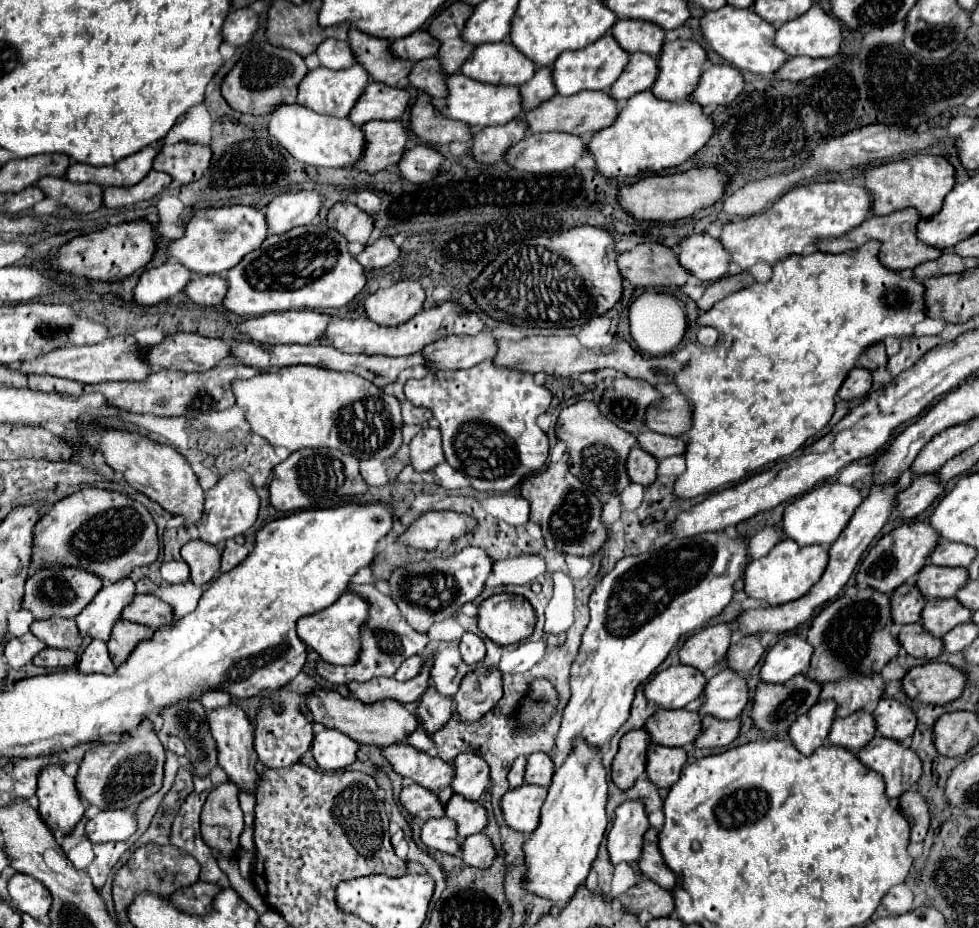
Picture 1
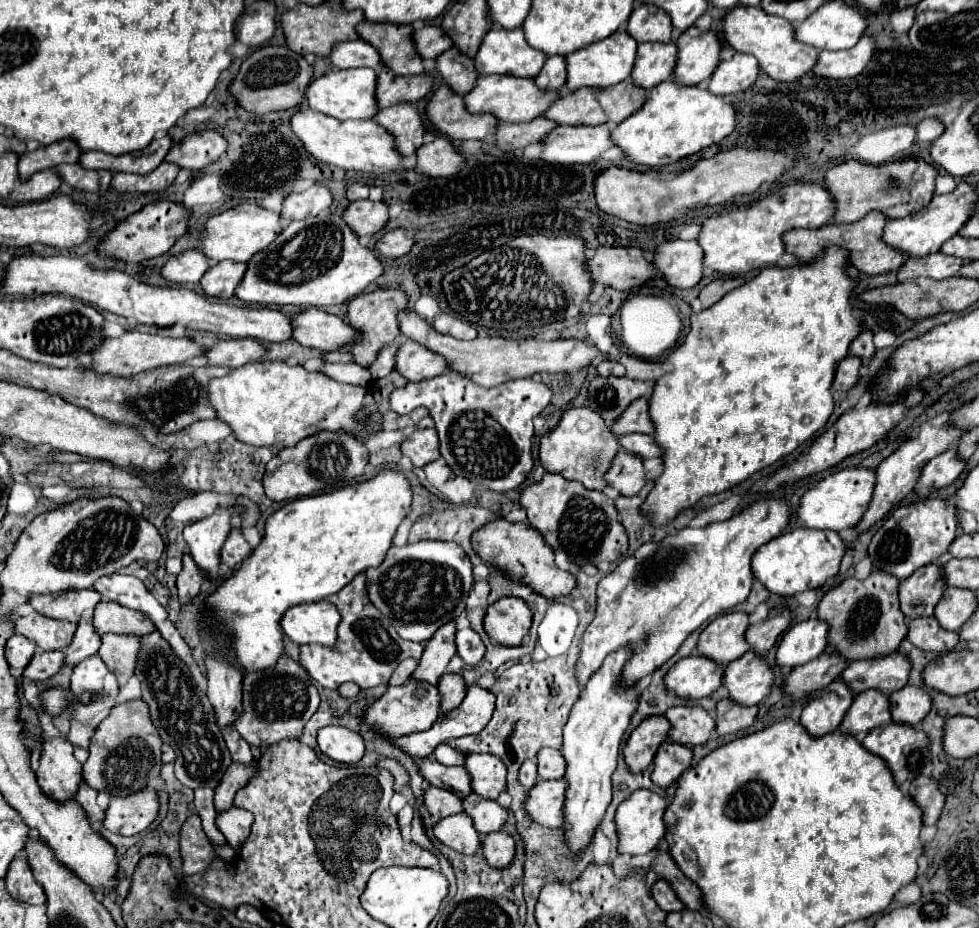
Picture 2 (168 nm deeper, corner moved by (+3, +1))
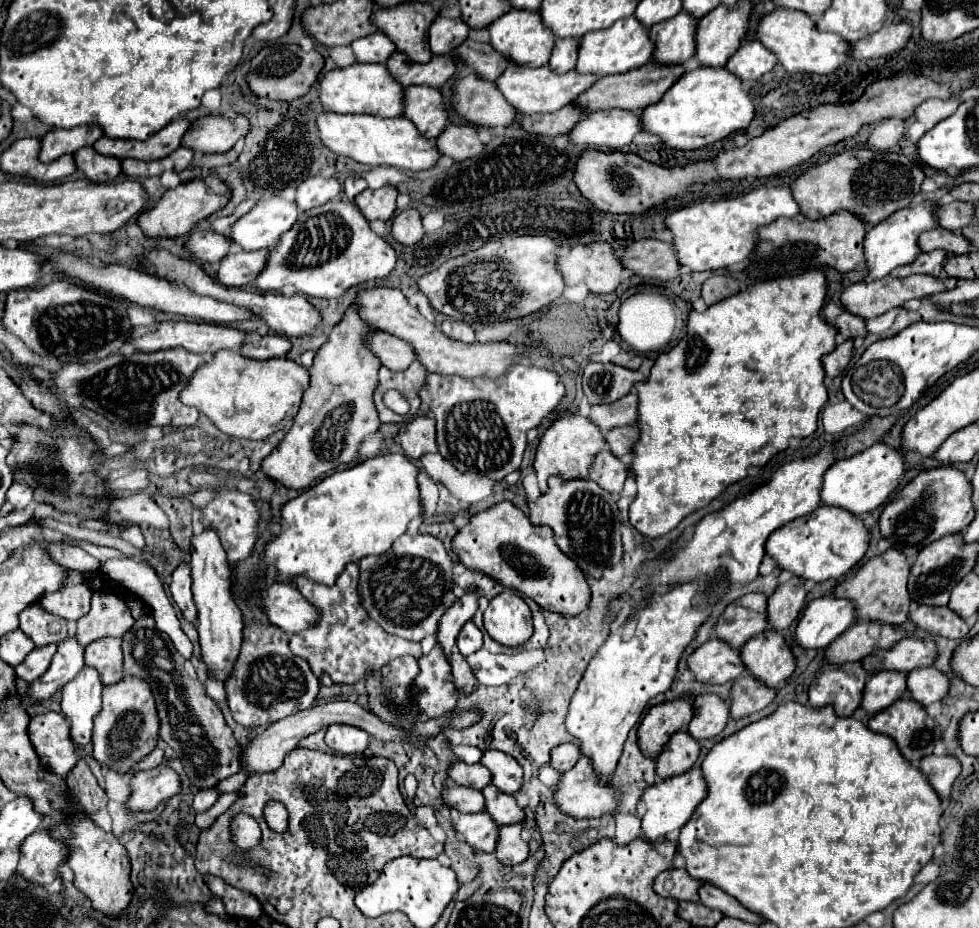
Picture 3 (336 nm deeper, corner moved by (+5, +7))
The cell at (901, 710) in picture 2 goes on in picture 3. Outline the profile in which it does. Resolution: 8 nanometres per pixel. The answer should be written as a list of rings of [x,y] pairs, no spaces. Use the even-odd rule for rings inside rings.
[[[919,668],[907,674],[907,692],[917,704],[929,706],[931,702],[941,700],[947,694],[947,688],[947,676],[935,668]]]

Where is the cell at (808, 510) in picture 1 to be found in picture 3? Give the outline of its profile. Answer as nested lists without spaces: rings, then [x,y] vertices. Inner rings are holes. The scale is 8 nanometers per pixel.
[[[873,444],[865,452],[837,460],[823,476],[823,486],[821,486],[821,504],[823,506],[837,506],[843,508],[855,516],[861,516],[865,512],[875,510],[881,506],[889,494],[897,488],[901,476],[903,476],[903,456],[899,450],[889,448],[885,444]]]

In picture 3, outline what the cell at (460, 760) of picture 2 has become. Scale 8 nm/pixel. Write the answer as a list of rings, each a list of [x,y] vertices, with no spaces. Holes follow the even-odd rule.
[[[451,742],[447,746],[465,764],[477,764],[481,760],[481,754],[483,754],[479,748],[473,748],[473,746],[453,746]]]

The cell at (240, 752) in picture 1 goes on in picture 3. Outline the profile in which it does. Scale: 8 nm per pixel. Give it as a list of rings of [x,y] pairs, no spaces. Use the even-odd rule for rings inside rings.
[[[203,528],[201,534],[191,538],[191,576],[193,576],[193,598],[199,610],[199,644],[201,644],[201,660],[209,668],[209,676],[227,682],[235,668],[235,660],[239,656],[241,646],[241,630],[243,630],[243,614],[231,596],[231,570],[225,558],[219,536],[213,528]]]

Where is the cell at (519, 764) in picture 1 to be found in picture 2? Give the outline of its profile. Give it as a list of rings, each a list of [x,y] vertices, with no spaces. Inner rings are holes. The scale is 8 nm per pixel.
[[[529,760],[529,762],[523,762],[521,770],[519,770],[519,782],[531,790],[537,782],[539,782],[539,774],[537,774],[537,762],[535,760]]]

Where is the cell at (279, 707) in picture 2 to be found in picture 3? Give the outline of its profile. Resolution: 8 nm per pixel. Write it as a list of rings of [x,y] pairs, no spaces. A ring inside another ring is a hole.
[[[249,622],[243,628],[241,654],[233,676],[225,682],[225,690],[233,720],[245,728],[261,730],[267,724],[311,708],[319,694],[319,680],[313,676],[309,664],[289,650],[289,638],[281,628]]]

